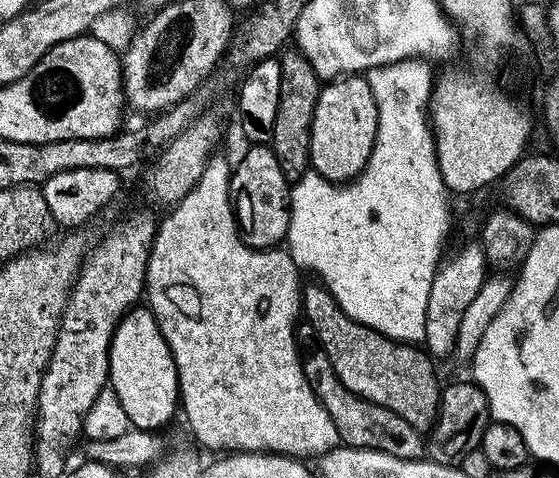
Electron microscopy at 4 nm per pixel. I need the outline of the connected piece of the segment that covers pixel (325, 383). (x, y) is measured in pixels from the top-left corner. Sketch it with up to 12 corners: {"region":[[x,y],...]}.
{"region":[[315,352],[305,379],[339,441],[405,460],[425,457],[419,429],[360,399]]}

